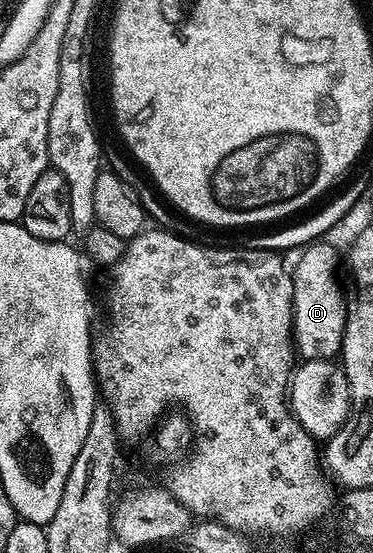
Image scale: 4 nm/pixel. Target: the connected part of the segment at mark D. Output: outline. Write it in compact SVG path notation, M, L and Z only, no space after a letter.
M314 242L300 253L297 265L292 265L293 278L293 346L302 361L333 360L341 351L345 333L345 314L347 311L347 292L337 281L337 252L326 242Z

